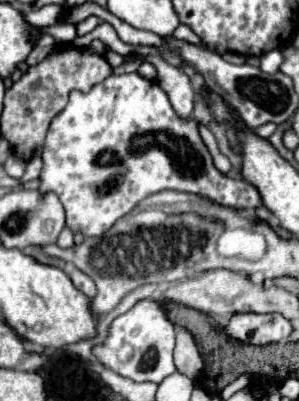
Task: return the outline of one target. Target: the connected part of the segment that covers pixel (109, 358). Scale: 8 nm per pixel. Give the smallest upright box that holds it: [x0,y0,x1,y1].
[94,298,176,384]

